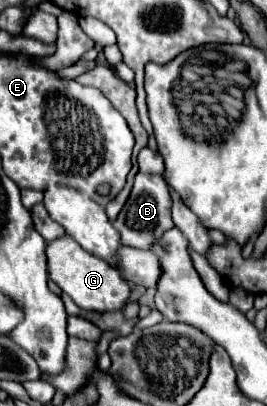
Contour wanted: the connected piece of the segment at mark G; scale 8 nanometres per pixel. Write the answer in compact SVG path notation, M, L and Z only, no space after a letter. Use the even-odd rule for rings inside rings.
M71 236L57 238L47 246L47 266L49 266L49 278L65 294L69 294L71 300L83 310L115 312L121 310L131 296L131 286L123 280L119 270L113 268L109 262L83 250Z

